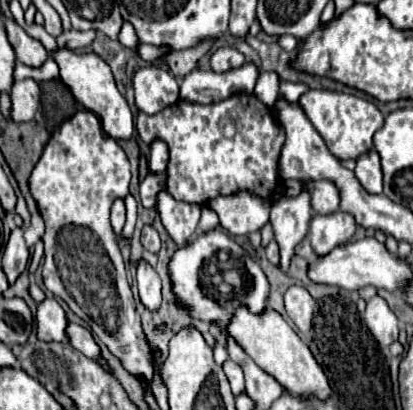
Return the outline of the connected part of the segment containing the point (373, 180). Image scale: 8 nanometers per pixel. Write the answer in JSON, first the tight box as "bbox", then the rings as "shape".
{"bbox":[355,150,383,194],"shape":[[[375,150],[363,154],[357,160],[357,168],[355,168],[355,176],[361,182],[361,186],[369,192],[369,194],[381,194],[383,192],[383,174],[381,174],[381,164],[379,164],[379,156]]]}

